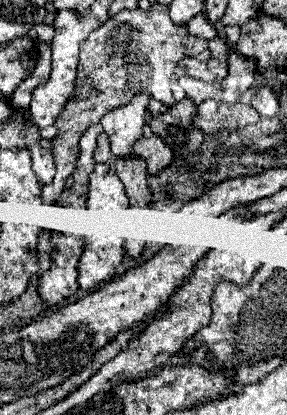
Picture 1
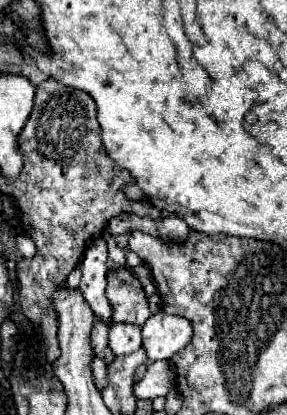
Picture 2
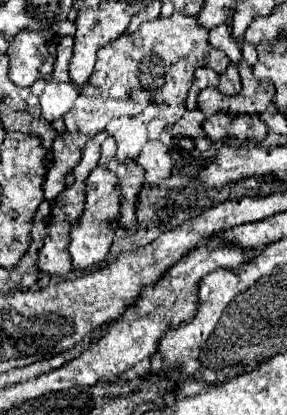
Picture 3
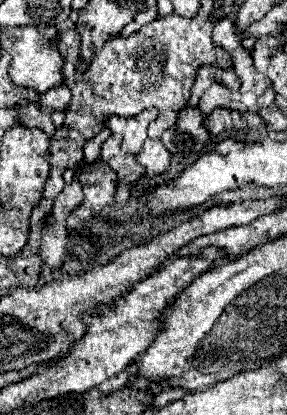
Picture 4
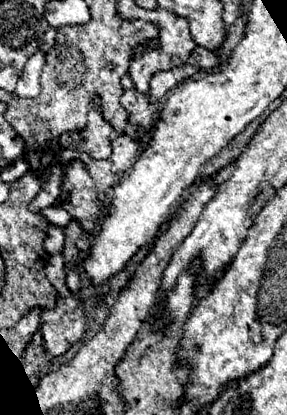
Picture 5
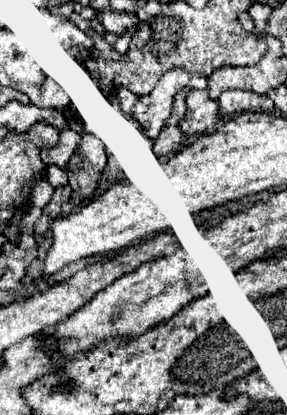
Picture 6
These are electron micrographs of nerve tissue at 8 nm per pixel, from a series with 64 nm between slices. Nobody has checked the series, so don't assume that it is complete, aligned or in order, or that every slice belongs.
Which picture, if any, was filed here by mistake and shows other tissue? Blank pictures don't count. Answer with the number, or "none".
2

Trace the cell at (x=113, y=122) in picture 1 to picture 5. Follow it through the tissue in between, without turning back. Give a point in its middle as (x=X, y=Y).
(x=93, y=139)

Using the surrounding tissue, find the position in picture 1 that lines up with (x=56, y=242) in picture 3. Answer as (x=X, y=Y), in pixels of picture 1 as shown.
(x=60, y=263)

